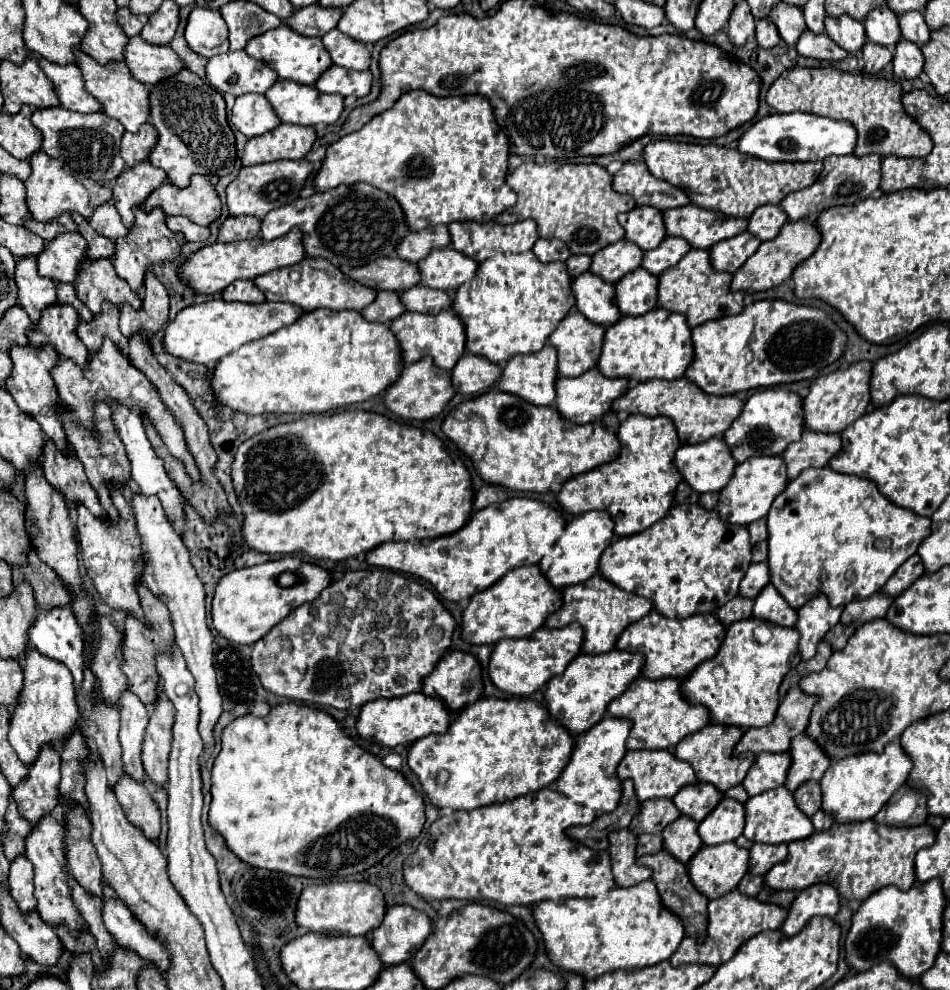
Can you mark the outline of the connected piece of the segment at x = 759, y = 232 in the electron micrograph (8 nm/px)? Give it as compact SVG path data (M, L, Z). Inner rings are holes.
M759 206L751 216L749 216L749 226L747 232L753 234L755 238L759 238L761 242L765 240L773 240L781 226L787 222L785 212L779 206Z

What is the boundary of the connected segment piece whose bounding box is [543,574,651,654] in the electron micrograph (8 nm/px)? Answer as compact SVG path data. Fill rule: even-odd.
M595 574L593 578L585 580L585 584L573 584L569 588L561 590L563 604L559 610L555 610L543 626L547 624L559 624L559 626L547 626L547 628L565 628L573 622L577 622L585 630L585 638L581 644L583 654L603 654L613 650L619 634L631 624L641 620L645 614L651 612L651 600L639 598L635 594L623 592L611 582L607 582L603 576Z

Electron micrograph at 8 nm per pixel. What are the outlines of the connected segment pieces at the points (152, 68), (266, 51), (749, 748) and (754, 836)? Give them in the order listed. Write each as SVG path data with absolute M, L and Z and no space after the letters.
M139 36L129 38L123 60L131 76L143 84L157 84L185 66L169 46L151 46Z
M285 24L249 40L245 46L245 52L251 58L257 58L267 66L271 66L277 72L279 80L293 80L297 84L313 84L333 64L329 60L329 54L325 54L325 50L321 48L319 38L305 38L293 32L291 28L287 28Z
M791 688L769 726L749 728L735 746L735 756L743 752L761 754L761 752L787 752L789 740L805 730L809 712L817 698L803 694L799 688Z
M779 786L775 790L767 790L759 796L753 796L745 802L745 828L743 836L753 842L763 842L763 844L783 844L783 842L793 842L793 840L803 840L813 834L813 824L803 812L795 806L793 794L785 788Z

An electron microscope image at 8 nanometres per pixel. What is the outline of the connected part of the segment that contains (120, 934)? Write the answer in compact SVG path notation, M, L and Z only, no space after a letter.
M103 884L103 922L117 944L129 944L129 948L133 948L145 962L155 964L161 972L167 970L169 958L161 942L137 922L109 884Z

